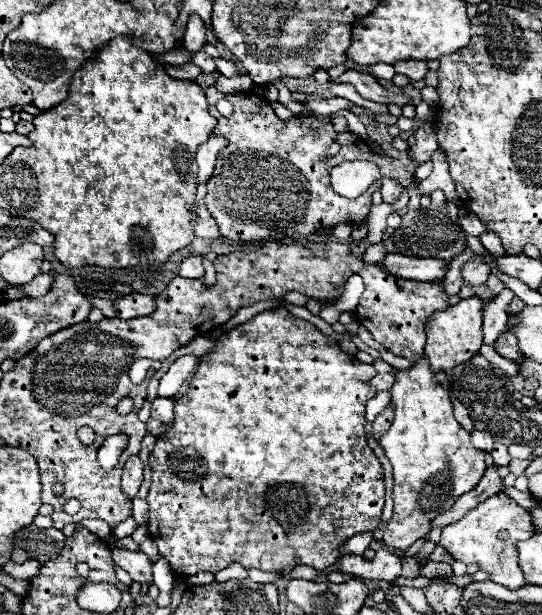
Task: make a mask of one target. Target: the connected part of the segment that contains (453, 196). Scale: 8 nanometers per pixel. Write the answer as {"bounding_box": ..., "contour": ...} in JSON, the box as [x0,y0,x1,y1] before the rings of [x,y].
{"bounding_box":[419,150,461,206],"contour":[[[435,150],[433,156],[431,156],[431,162],[433,162],[435,168],[433,168],[431,176],[419,184],[419,194],[421,194],[421,196],[427,196],[427,194],[431,194],[433,190],[441,188],[441,190],[445,192],[447,200],[449,200],[449,202],[455,202],[455,204],[459,206],[461,200],[457,198],[457,192],[455,192],[455,186],[453,186],[451,176],[449,176],[449,168],[447,168],[447,160],[445,160],[443,152],[441,152],[441,150]]]}

